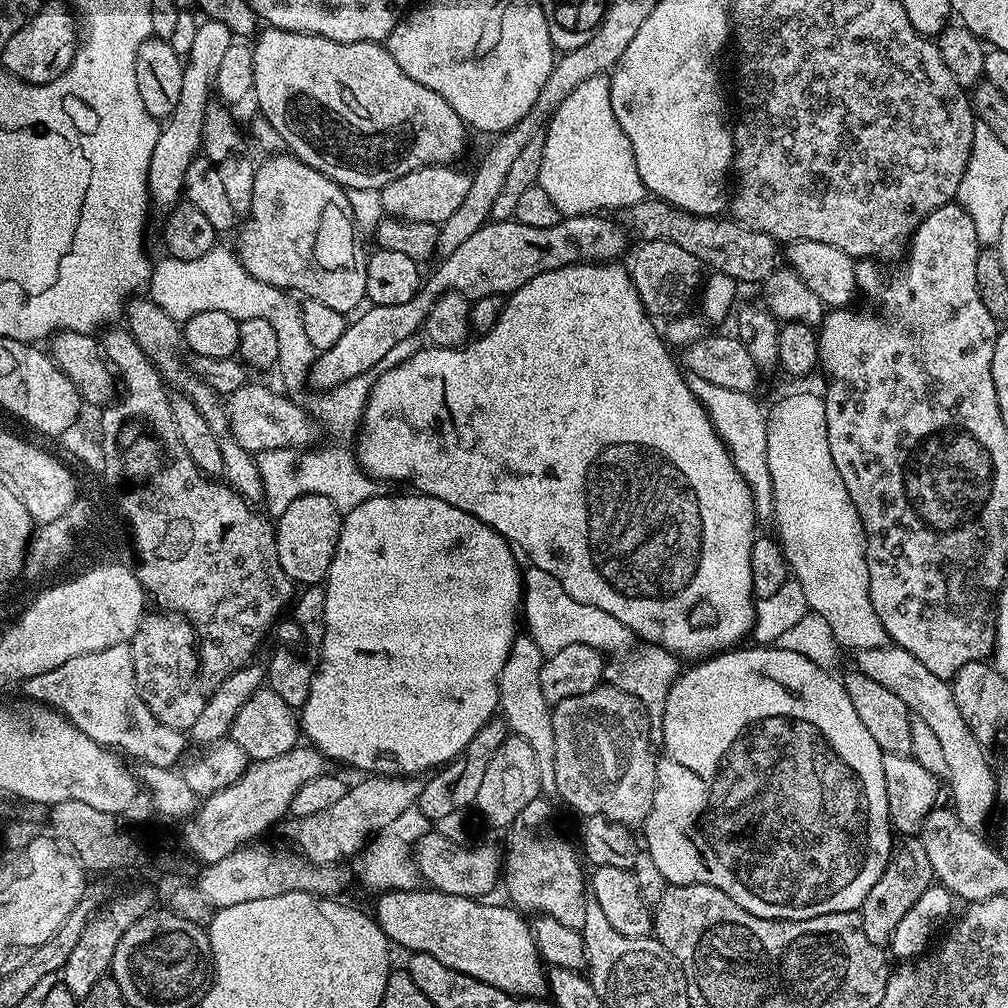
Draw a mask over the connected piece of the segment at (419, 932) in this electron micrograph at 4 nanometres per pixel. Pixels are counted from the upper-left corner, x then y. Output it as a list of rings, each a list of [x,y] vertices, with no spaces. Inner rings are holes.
[[[415,887],[409,892],[382,892],[375,897],[374,919],[393,945],[401,944],[408,948],[409,953],[429,952],[438,958],[438,962],[442,962],[442,966],[450,966],[450,970],[458,970],[517,998],[540,998],[548,992],[546,968],[532,937],[532,925],[527,919],[523,920],[525,917],[515,907],[484,904],[488,902],[480,898],[455,896],[435,890],[420,891],[419,887]]]

